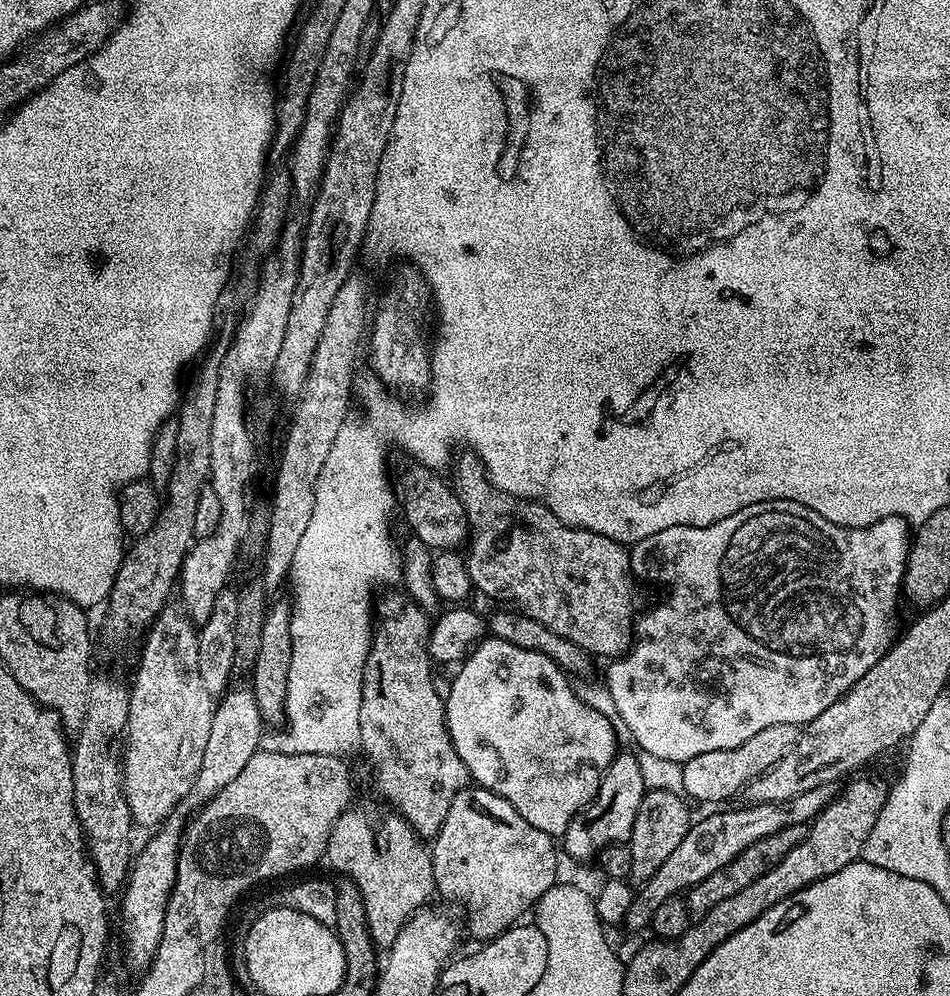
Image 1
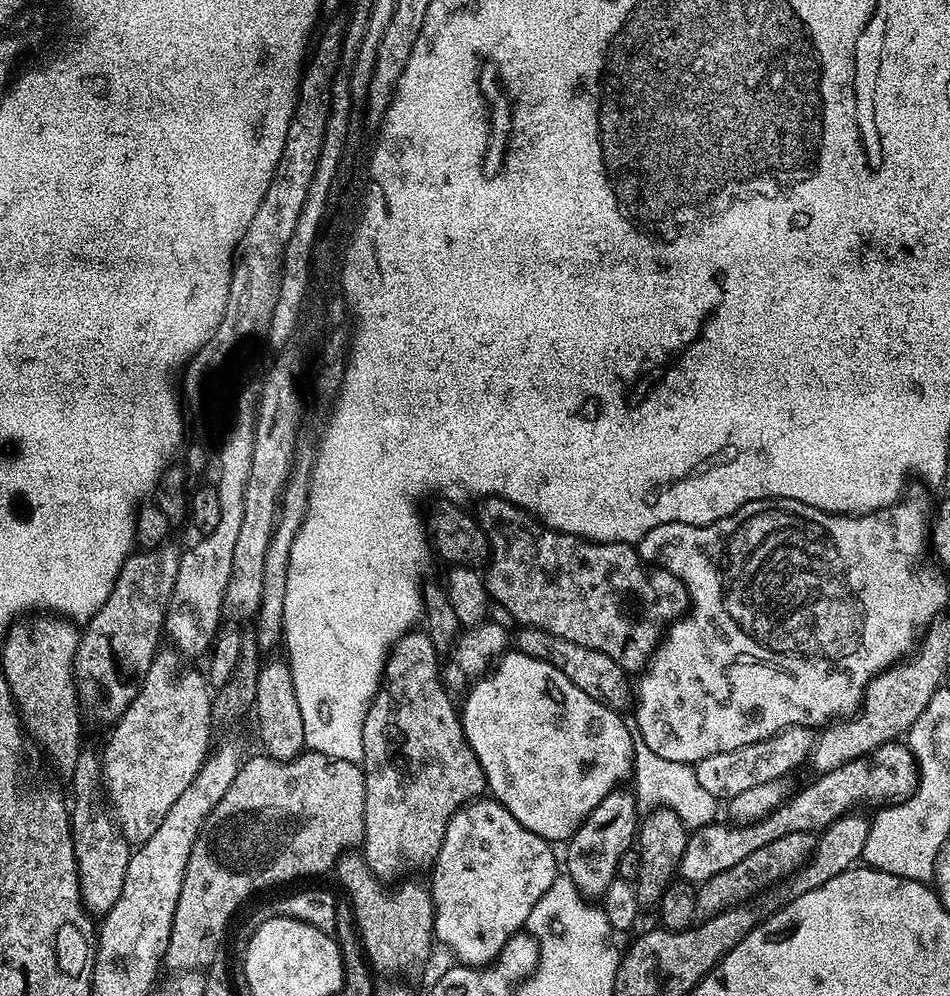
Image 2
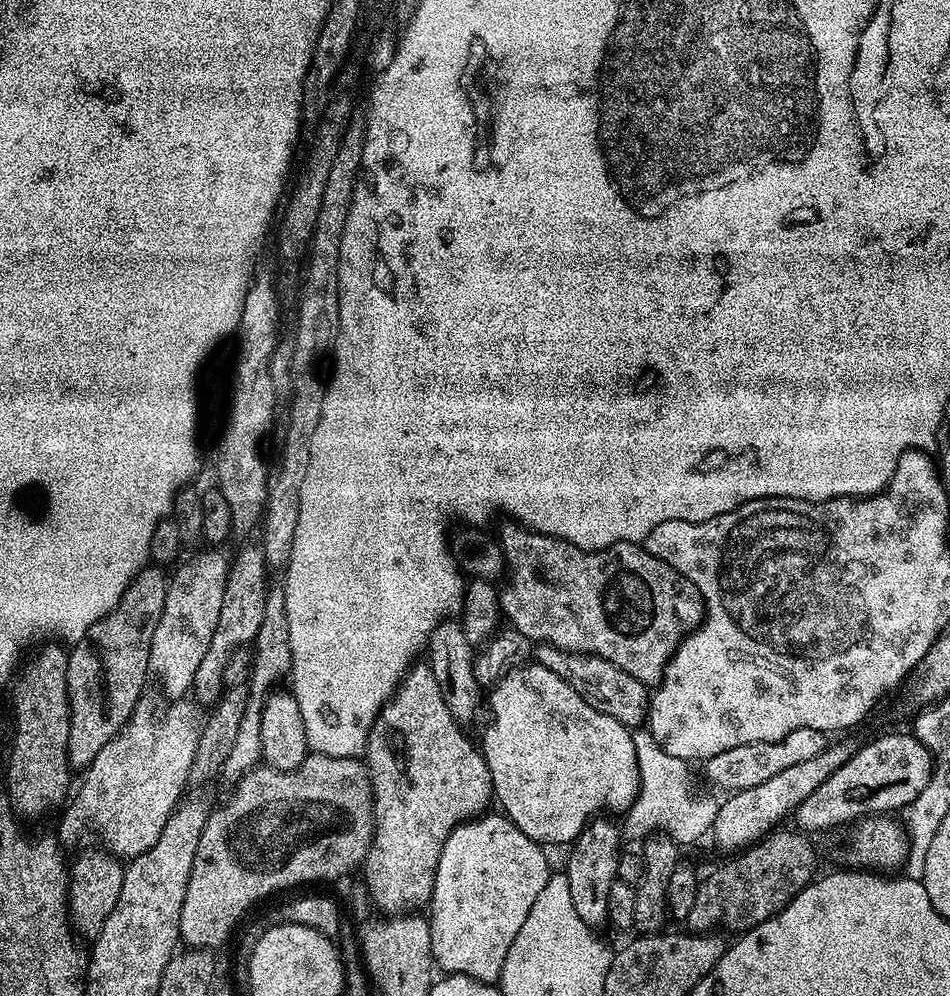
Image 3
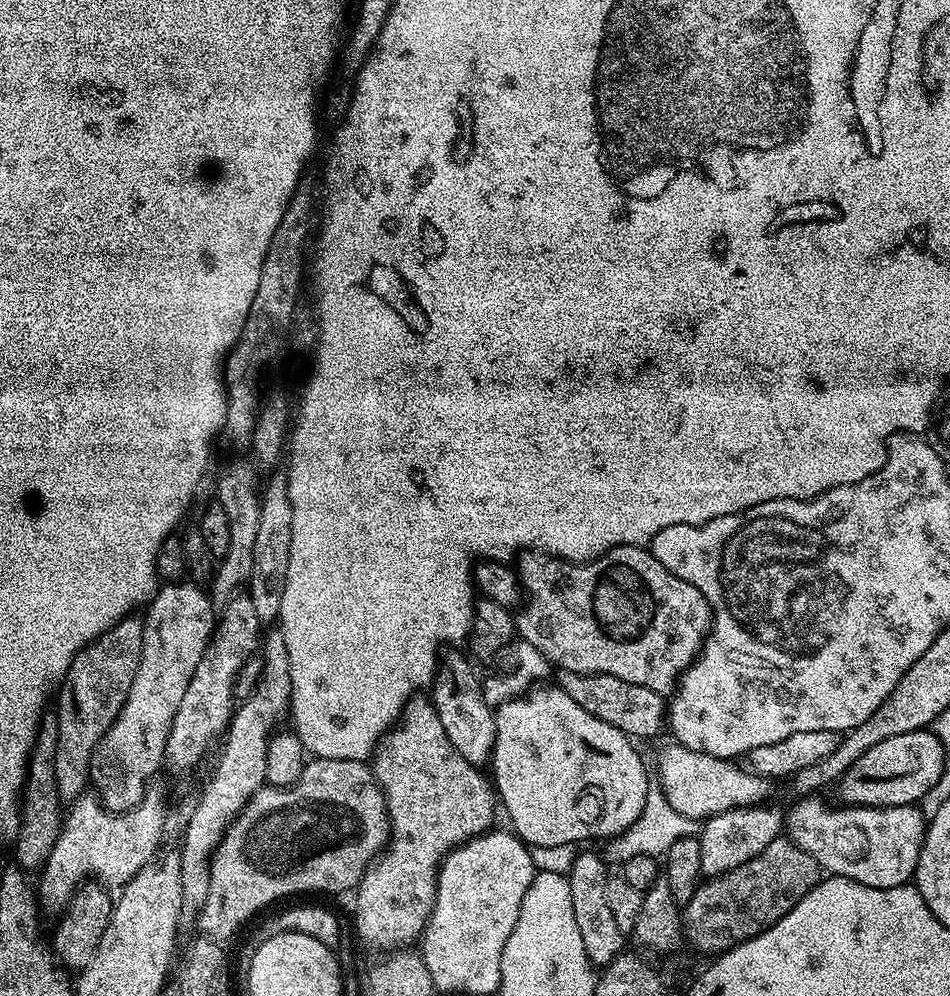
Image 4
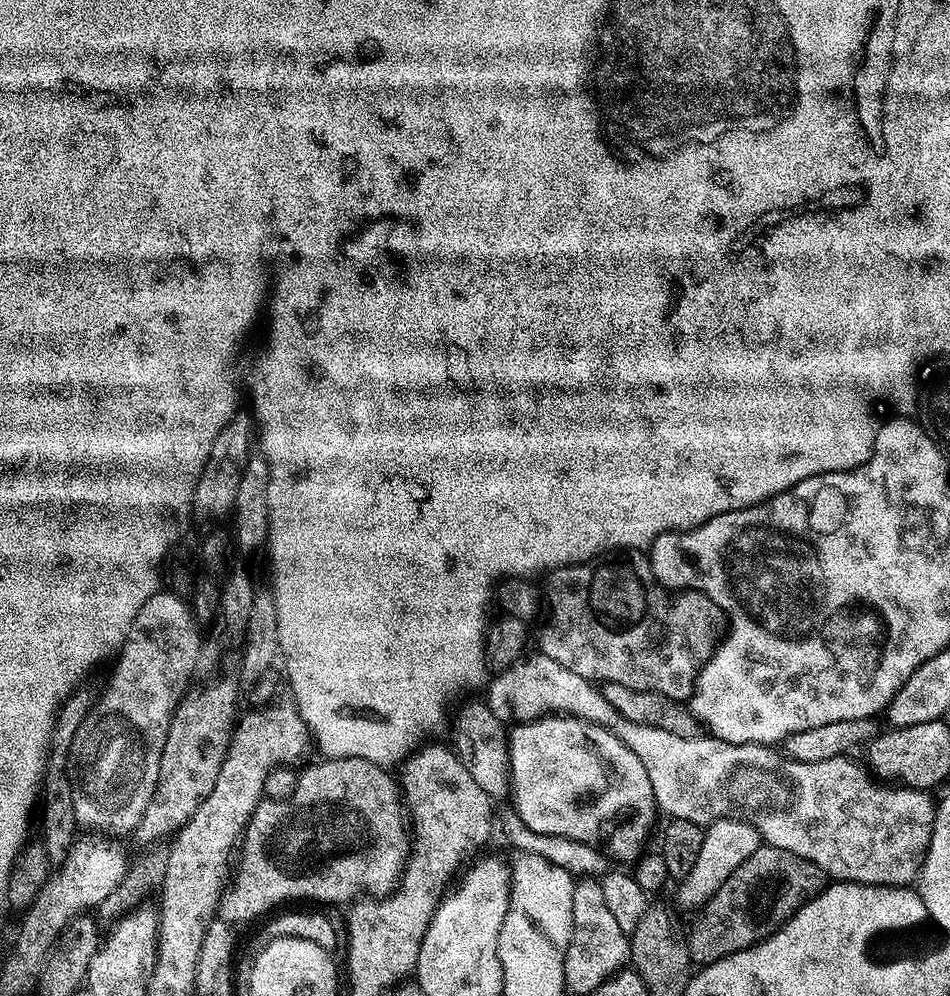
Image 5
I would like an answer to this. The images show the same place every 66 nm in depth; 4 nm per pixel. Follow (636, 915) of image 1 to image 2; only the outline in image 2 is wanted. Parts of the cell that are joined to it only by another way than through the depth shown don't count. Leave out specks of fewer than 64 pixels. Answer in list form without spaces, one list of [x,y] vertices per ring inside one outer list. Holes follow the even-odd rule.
[[[893,742],[878,746],[862,758],[854,758],[838,770],[819,773],[813,784],[791,793],[777,808],[770,810],[762,818],[747,822],[713,822],[702,825],[689,835],[686,848],[682,850],[678,876],[681,881],[699,886],[705,880],[738,866],[742,858],[747,858],[754,850],[782,838],[782,834],[811,832],[819,834],[838,817],[849,813],[852,804],[876,804],[885,806],[906,800],[914,795],[919,782],[919,769],[914,754],[907,743]]]

